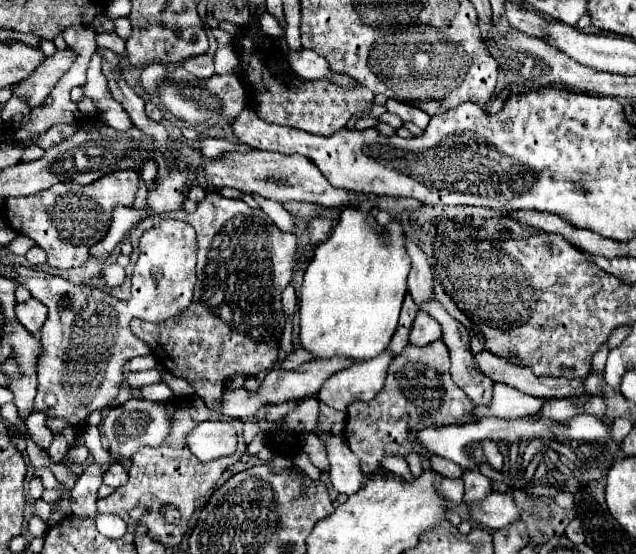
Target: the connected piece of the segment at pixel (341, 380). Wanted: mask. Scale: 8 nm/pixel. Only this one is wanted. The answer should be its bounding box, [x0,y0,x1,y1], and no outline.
[320,352,392,412]

